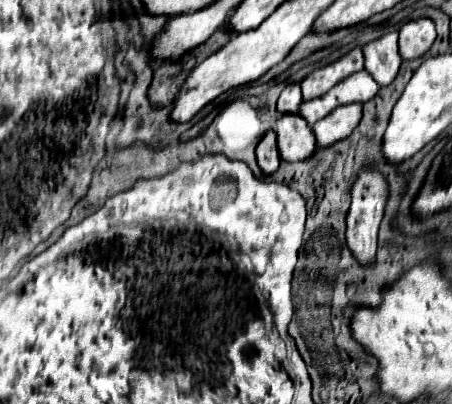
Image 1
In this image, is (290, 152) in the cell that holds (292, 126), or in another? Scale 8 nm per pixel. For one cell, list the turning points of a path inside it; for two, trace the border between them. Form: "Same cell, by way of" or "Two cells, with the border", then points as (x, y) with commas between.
Same cell, by way of (294, 137), (292, 150)

